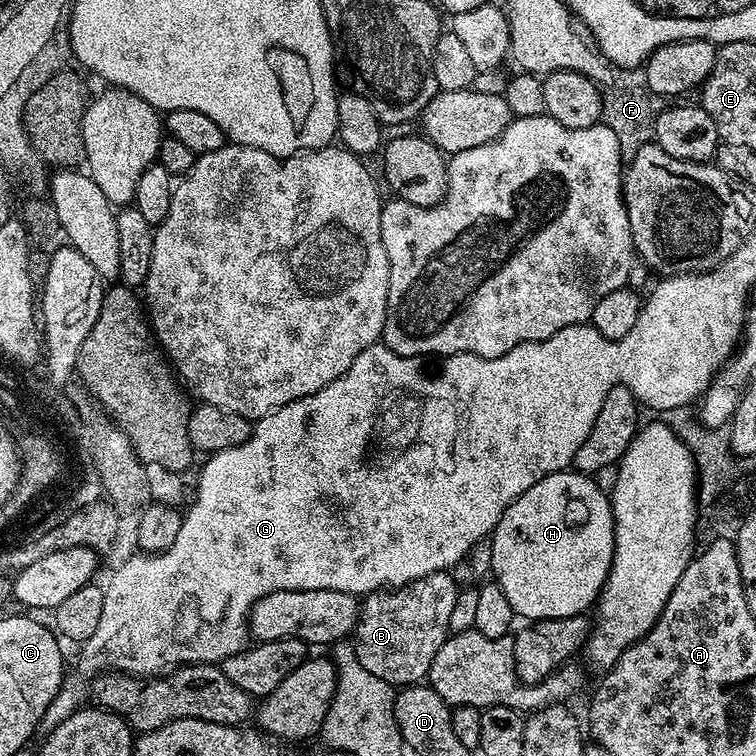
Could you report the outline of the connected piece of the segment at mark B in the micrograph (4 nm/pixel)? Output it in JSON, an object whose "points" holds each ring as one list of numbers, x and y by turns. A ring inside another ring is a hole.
{"points":[[435,572,401,588,367,593,360,600,360,617,354,633,358,662,393,686,421,683,434,662,434,654,449,638,450,614,457,591,451,574]]}

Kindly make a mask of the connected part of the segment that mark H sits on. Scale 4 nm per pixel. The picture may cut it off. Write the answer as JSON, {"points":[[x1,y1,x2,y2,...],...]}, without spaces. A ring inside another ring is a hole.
{"points":[[565,470,555,472,542,482,534,482,526,494,514,498,510,506,498,518,498,526,492,531,491,540,493,542,493,564,491,575,494,577,494,583,500,587,502,594,506,594,506,602,510,602,513,613,520,616,524,622,539,622,541,620,557,620,558,618,570,618,587,613,596,603,597,597,600,596,602,586,612,569,612,559,614,558,614,518,612,517,612,502,607,491,604,492,595,484,591,475,575,470]]}

